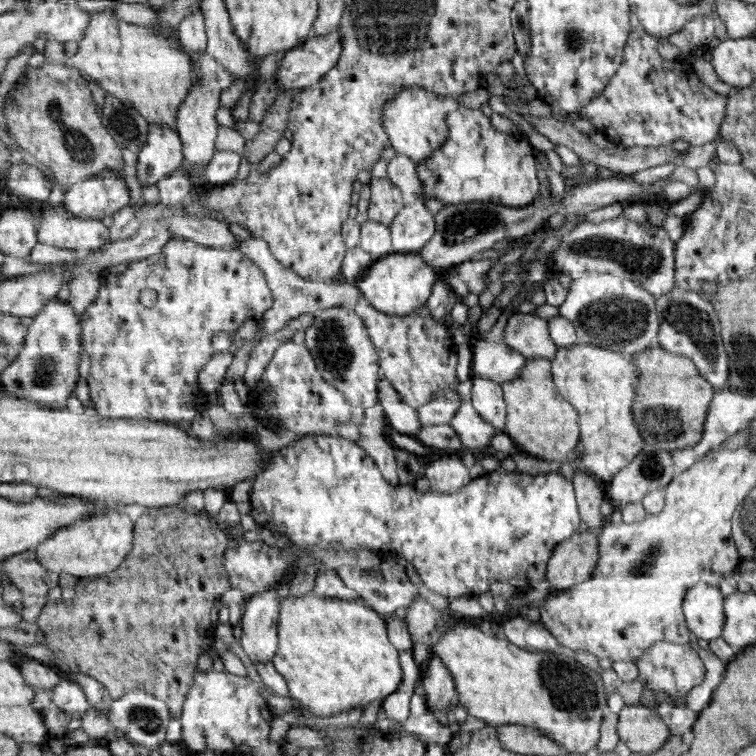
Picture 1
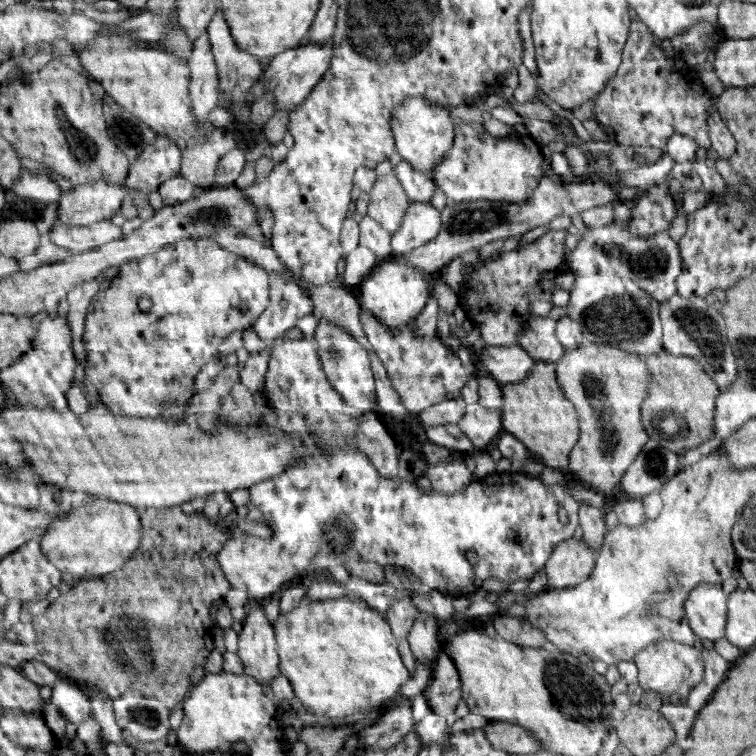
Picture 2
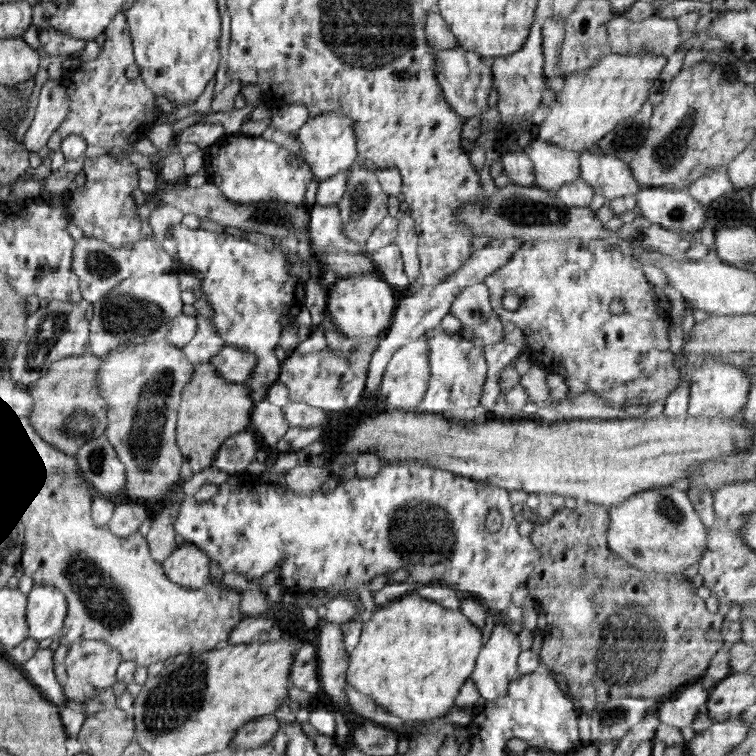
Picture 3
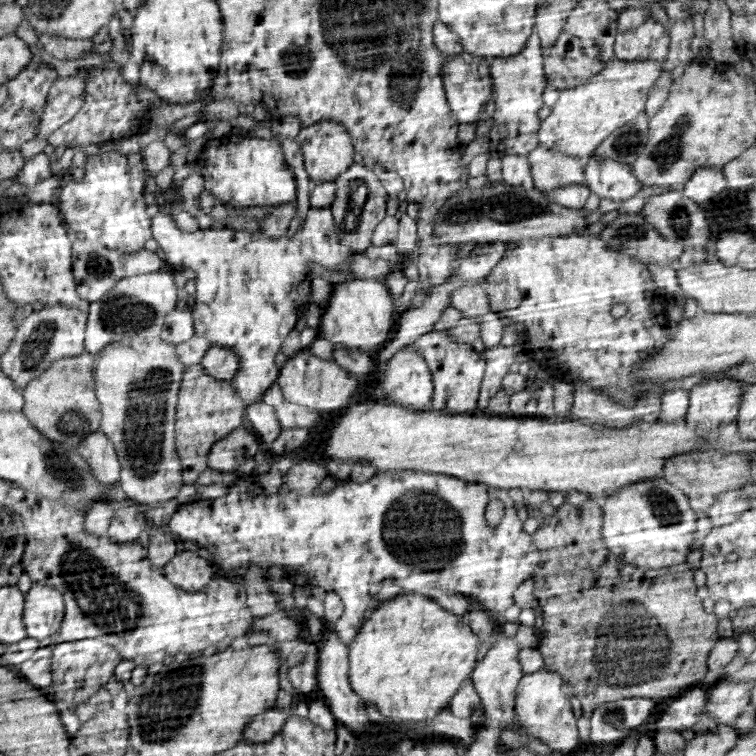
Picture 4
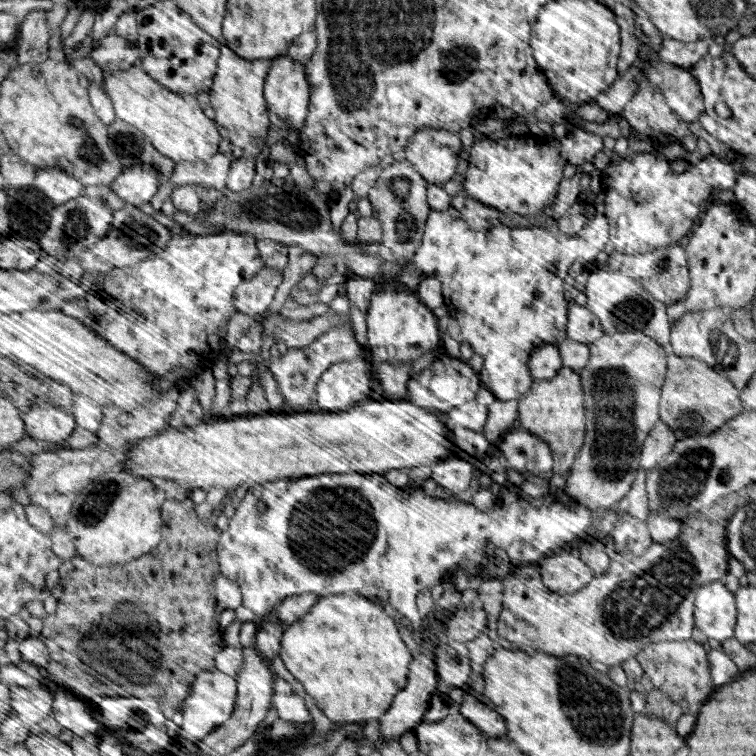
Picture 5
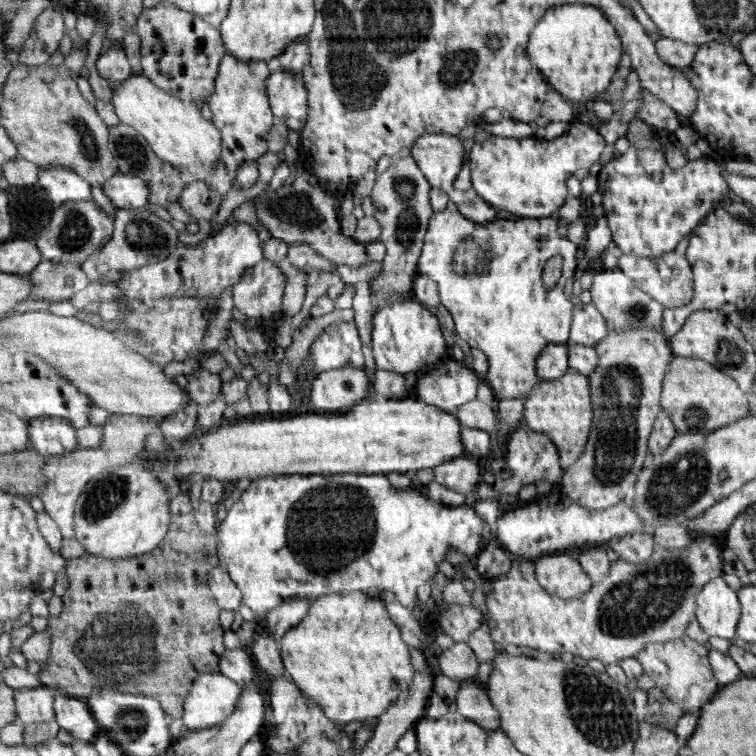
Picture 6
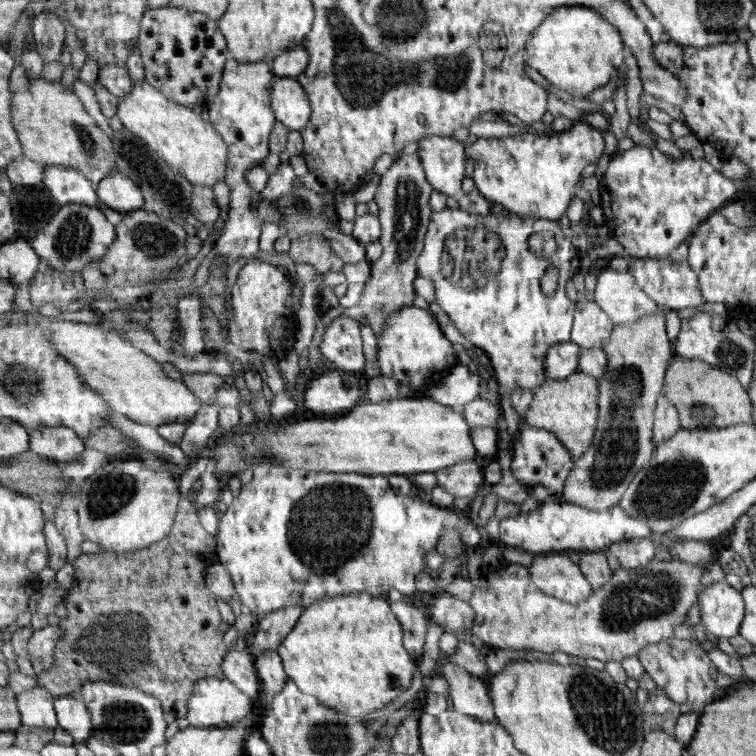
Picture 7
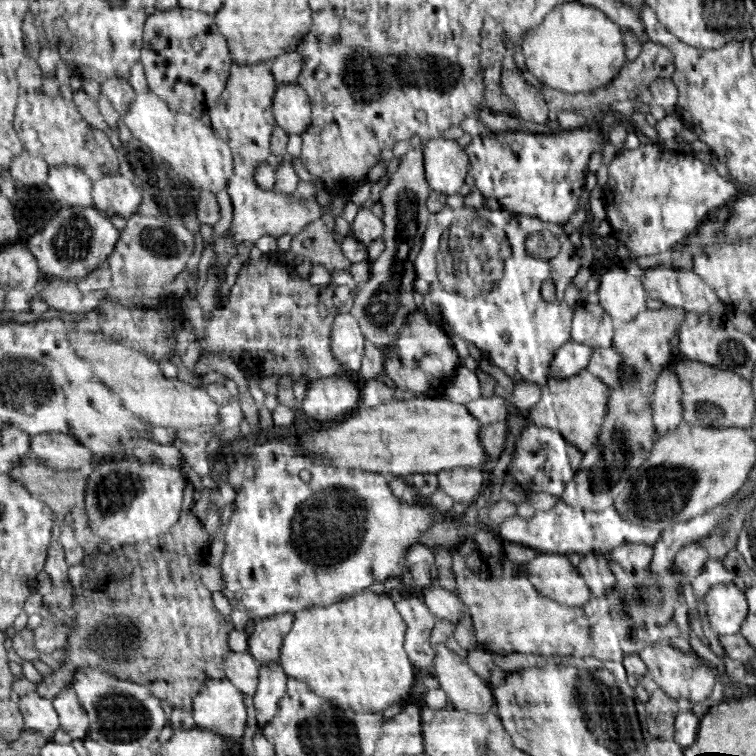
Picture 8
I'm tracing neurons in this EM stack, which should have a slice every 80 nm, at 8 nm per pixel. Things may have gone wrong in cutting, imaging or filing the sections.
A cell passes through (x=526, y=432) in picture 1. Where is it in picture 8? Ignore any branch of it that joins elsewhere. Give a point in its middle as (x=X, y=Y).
(x=577, y=407)

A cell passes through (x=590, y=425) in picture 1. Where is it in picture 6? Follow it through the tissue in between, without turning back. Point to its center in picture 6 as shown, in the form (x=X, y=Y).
(x=626, y=388)

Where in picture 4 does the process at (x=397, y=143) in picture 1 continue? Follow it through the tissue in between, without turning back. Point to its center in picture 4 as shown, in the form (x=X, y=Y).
(x=326, y=152)

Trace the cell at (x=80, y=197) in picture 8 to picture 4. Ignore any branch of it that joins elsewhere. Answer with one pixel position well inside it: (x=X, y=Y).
(x=706, y=182)

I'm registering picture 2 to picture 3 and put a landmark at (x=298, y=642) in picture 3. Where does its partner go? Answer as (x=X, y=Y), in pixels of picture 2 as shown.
(x=457, y=642)

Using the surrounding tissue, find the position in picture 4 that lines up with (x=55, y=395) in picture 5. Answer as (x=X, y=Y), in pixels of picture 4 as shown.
(x=700, y=395)

